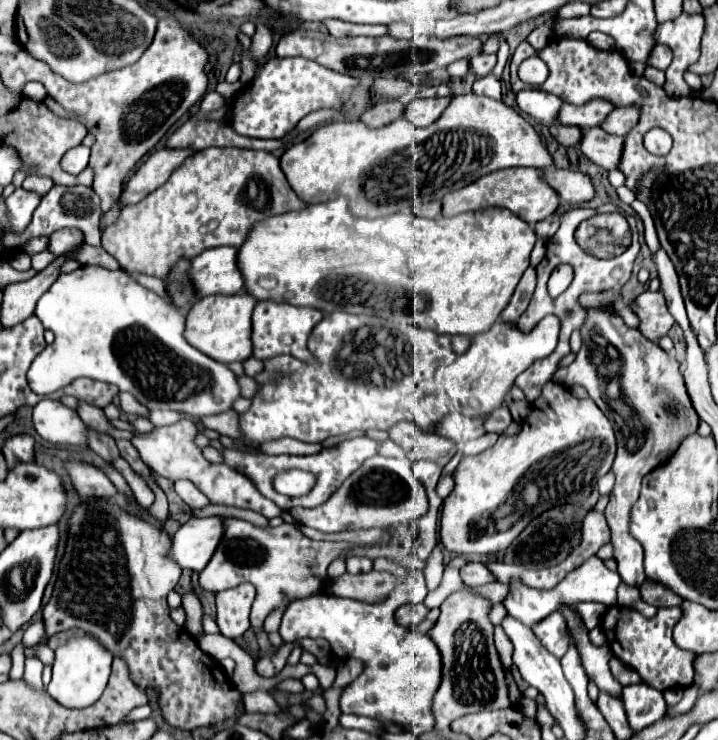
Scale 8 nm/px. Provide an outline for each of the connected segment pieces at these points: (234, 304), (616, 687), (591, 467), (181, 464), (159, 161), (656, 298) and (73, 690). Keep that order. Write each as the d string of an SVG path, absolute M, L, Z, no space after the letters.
M232 294L232 296L206 296L200 298L192 304L188 316L186 316L186 330L184 330L184 338L196 346L198 350L204 350L204 354L208 354L214 360L220 360L224 364L230 362L244 362L252 356L252 324L250 324L250 316L252 310L256 306L256 300L246 294Z
M578 628L578 632L574 632L574 636L578 638L576 642L580 642L580 654L584 656L582 662L584 662L584 668L588 672L588 676L596 680L598 688L604 688L604 690L608 688L610 692L620 696L622 694L622 684L612 676L610 666L608 666L608 660L612 658L610 648L598 648L598 646L590 644L586 628Z
M548 382L532 412L524 420L524 432L516 436L500 434L498 442L476 456L466 456L456 468L456 486L442 504L440 542L456 554L494 554L506 550L532 518L562 504L582 504L594 490L600 476L608 474L616 458L616 434L604 412L592 398L576 398L556 382Z
M184 418L172 426L162 426L162 428L154 428L152 432L134 436L131 443L136 446L142 462L156 472L158 476L164 476L172 482L176 480L190 480L196 484L196 488L208 496L208 500L212 504L224 504L224 506L236 506L236 508L248 508L254 512L260 512L266 518L274 518L280 516L282 510L278 510L278 506L274 502L268 502L268 498L262 498L262 494L256 490L256 486L252 486L252 482L248 482L248 478L244 478L244 474L236 474L236 470L232 470L230 466L224 464L212 464L204 458L202 448L198 448L194 444L198 430L194 426L192 420Z
M168 148L152 152L150 158L138 168L138 172L128 180L128 188L120 198L120 208L140 202L144 196L162 186L170 178L170 174L178 166L182 166L182 162L194 152L196 150L168 150Z
M646 290L636 298L632 308L640 316L640 332L652 342L668 334L668 330L674 326L674 318L672 314L668 314L668 306L664 302L662 292Z
M90 636L70 638L56 650L52 680L46 686L46 692L64 708L86 708L102 696L110 676L110 664L112 664L112 654L104 650L94 638Z

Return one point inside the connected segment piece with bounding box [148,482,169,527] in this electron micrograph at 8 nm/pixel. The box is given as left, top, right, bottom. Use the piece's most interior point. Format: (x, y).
(159, 509)

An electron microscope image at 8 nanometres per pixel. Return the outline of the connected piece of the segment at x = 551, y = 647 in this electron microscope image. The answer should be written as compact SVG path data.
M560 612L550 614L542 622L538 622L532 630L550 654L554 654L556 658L564 656L564 652L568 650L568 644L570 644L570 634L568 634L566 620Z

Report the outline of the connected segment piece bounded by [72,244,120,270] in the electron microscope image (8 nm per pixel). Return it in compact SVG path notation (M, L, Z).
M82 244L74 254L72 260L80 262L80 264L96 264L108 270L118 270L118 262L102 248L102 246L90 246L90 244Z

